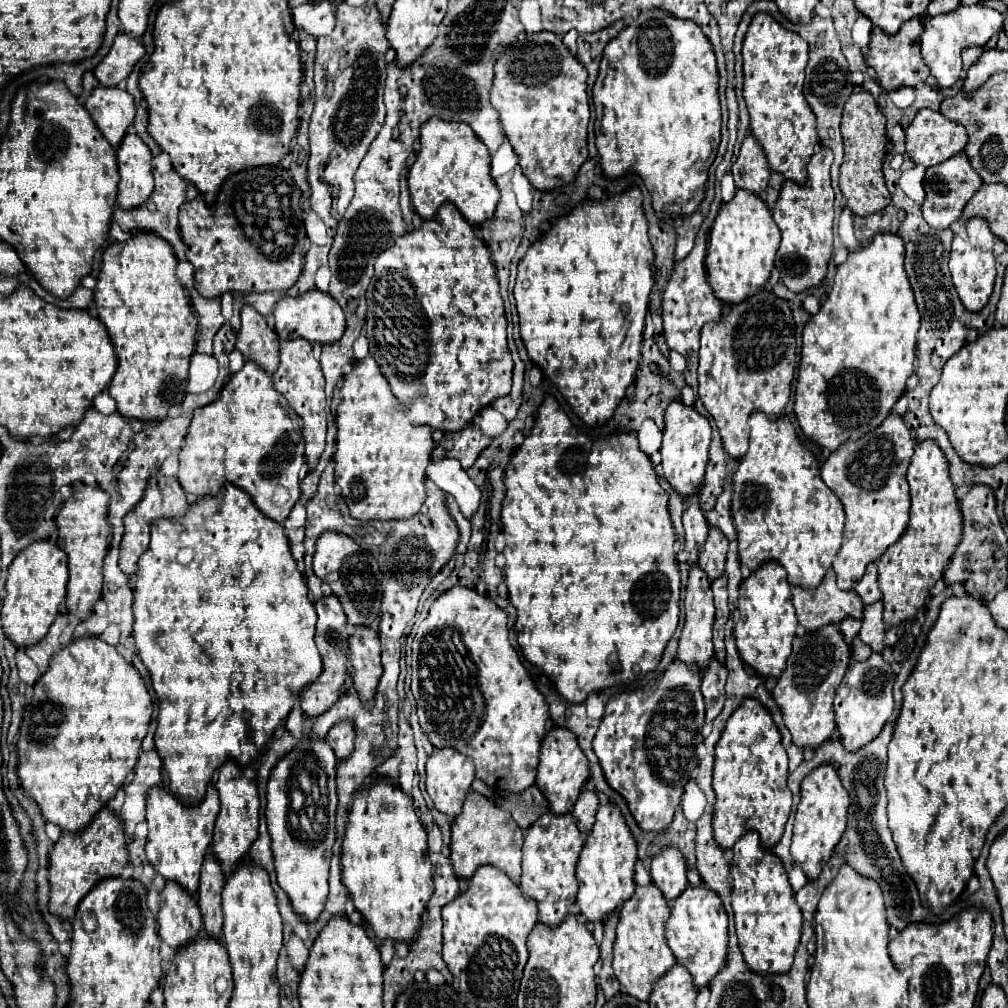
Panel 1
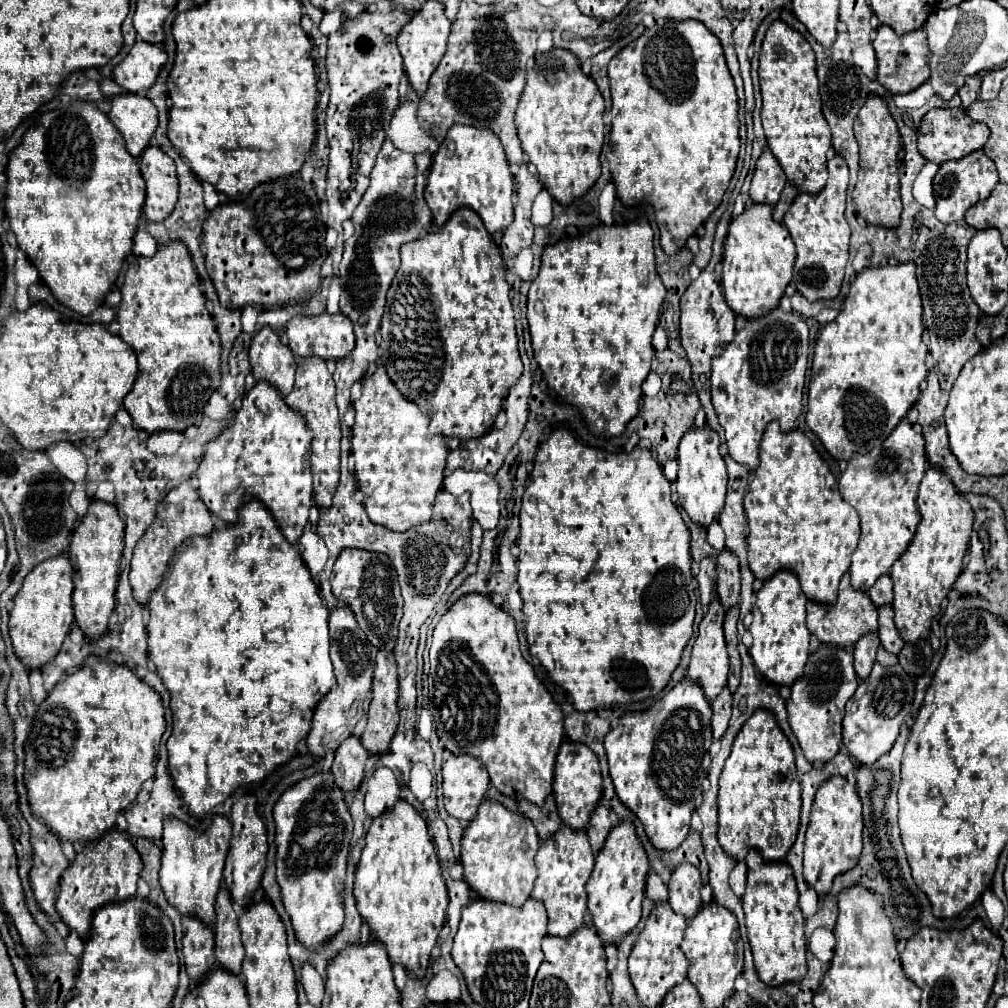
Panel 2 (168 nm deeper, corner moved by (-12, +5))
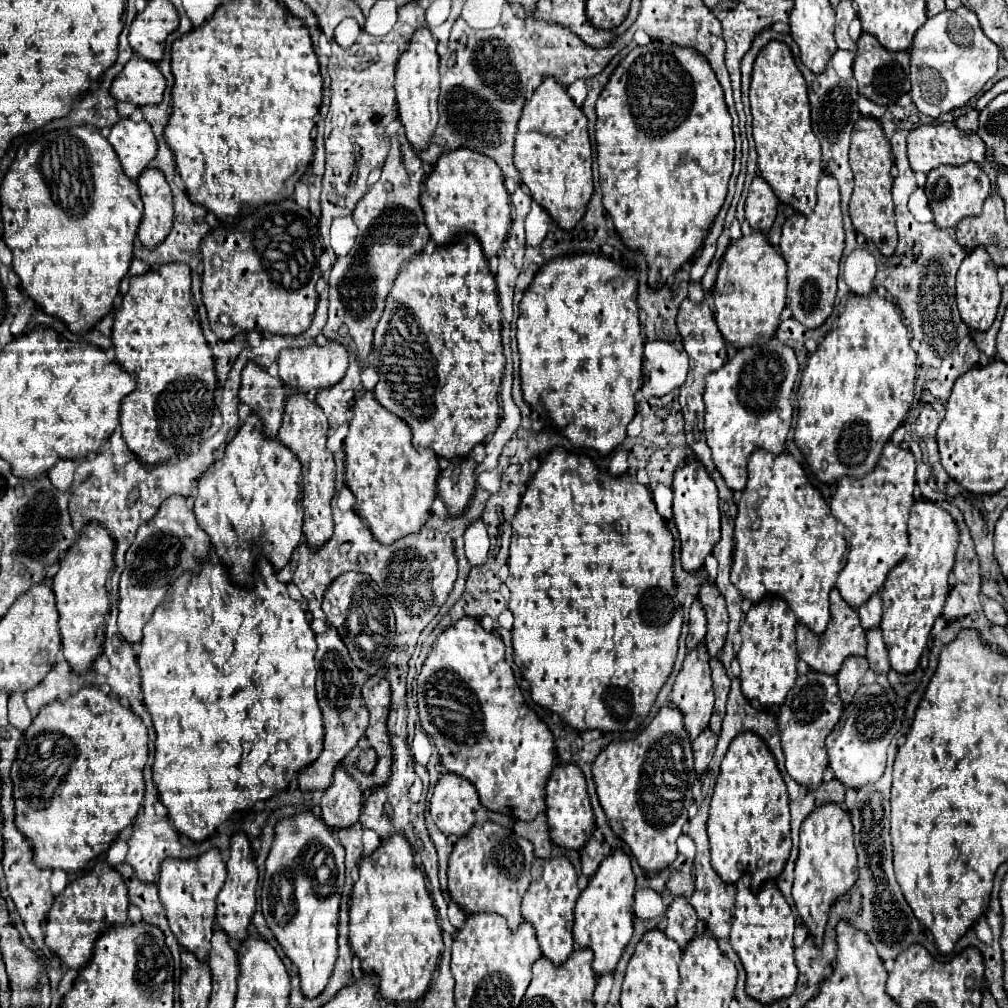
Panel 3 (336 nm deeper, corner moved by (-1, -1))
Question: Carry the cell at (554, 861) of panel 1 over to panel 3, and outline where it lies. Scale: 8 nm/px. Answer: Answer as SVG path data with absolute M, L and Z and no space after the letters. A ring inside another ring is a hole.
M563 854L545 860L537 858L535 866L531 866L531 884L521 900L521 914L535 926L543 956L555 964L565 962L573 952L573 908L579 892L575 866Z

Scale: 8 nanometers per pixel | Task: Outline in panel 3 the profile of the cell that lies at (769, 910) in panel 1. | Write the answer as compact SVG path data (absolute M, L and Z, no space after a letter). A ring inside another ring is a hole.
M743 874L737 880L733 928L731 928L731 946L739 954L743 968L747 972L747 994L763 1004L787 998L795 990L797 982L797 964L793 956L793 928L795 916L791 906L779 894L779 888L773 880L765 882L757 892L749 886L749 874Z

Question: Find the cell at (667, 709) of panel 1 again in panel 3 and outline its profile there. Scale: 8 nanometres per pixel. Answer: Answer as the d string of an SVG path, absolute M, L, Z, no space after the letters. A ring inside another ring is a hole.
M669 704L659 710L651 724L633 740L619 740L605 746L593 762L593 778L597 784L599 802L609 818L613 832L623 838L635 854L643 870L663 870L677 858L675 840L687 822L687 808L693 800L693 784L697 780L691 752L691 738L683 726L683 714Z

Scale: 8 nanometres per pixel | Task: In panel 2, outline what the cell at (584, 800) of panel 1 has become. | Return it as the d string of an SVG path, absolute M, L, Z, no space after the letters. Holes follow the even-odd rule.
M600 804L600 806L594 810L594 816L590 818L590 824L586 826L586 836L588 836L594 852L600 852L600 850L602 850L602 846L604 846L606 836L608 836L610 830L612 830L610 812L608 812L606 806Z

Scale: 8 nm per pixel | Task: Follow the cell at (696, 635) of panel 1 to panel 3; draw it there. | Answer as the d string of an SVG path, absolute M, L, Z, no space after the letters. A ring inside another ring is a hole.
M705 642L687 654L673 684L671 700L683 712L689 736L697 738L713 714L713 682Z

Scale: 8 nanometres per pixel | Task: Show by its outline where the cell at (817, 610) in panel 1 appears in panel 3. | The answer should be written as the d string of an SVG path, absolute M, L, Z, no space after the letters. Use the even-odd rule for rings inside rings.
M837 588L831 590L831 620L829 620L827 630L823 634L815 634L807 626L797 624L797 652L799 652L799 658L803 658L813 670L819 670L819 672L825 672L825 674L837 674L847 656L853 656L853 654L865 656L865 648L867 648L865 630L861 628L859 614L857 614L857 610L853 610L841 598Z

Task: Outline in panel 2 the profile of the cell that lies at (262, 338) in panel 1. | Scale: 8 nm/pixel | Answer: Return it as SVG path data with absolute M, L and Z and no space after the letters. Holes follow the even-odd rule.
M264 326L252 338L250 364L256 382L268 382L282 396L288 396L292 392L296 358L268 326Z

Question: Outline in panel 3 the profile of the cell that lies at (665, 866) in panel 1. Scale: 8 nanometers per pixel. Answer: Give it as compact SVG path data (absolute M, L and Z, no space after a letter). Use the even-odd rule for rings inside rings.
M675 896L665 912L665 918L667 918L665 934L673 938L681 948L685 948L687 942L697 932L697 914L693 906L689 906L685 896Z

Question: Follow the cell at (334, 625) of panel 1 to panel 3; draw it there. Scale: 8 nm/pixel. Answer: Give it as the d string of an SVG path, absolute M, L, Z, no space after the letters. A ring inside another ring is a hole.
M327 628L323 634L317 636L317 654L315 654L315 666L317 666L317 698L323 712L323 726L325 726L325 738L323 738L323 750L311 766L303 768L297 776L301 790L325 790L331 782L333 768L349 754L349 750L359 742L363 736L367 724L369 724L369 712L361 698L361 684L365 682L363 672L351 662L351 654L347 654L347 648L343 640L339 638L339 632L335 628Z

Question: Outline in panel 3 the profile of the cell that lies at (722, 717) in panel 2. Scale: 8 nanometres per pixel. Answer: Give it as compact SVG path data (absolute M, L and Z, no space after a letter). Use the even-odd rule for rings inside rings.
M707 726L699 738L693 740L693 754L695 754L695 770L703 774L709 768L709 762L713 758L713 750L717 744L717 734Z

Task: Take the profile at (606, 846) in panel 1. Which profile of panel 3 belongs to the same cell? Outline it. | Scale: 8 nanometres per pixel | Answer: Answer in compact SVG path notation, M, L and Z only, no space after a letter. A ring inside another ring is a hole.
M617 848L613 850L589 878L587 888L581 892L575 904L575 926L573 936L581 946L589 946L595 954L593 970L595 974L613 972L623 948L633 936L633 896L635 896L635 876L631 870L629 856Z

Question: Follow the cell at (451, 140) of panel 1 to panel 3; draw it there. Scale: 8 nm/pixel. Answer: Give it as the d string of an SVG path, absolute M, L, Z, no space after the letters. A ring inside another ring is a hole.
M459 148L449 150L439 156L433 164L431 174L427 176L423 194L421 194L421 208L425 212L425 224L431 232L431 238L437 244L447 244L459 238L465 232L471 232L483 244L483 254L487 258L495 256L501 248L509 226L511 226L511 200L503 186L503 174L499 166L471 150Z

